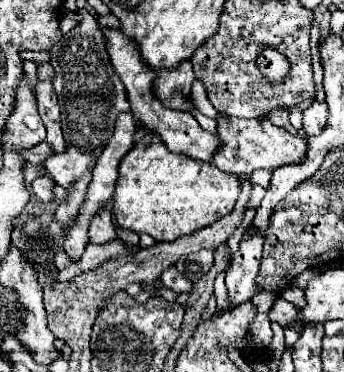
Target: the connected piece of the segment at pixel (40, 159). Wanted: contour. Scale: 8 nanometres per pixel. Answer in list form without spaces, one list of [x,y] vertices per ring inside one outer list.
[[[41,142],[41,144],[33,146],[31,150],[23,150],[21,152],[21,156],[31,164],[43,164],[51,154],[53,154],[53,148],[49,148],[47,142]]]

